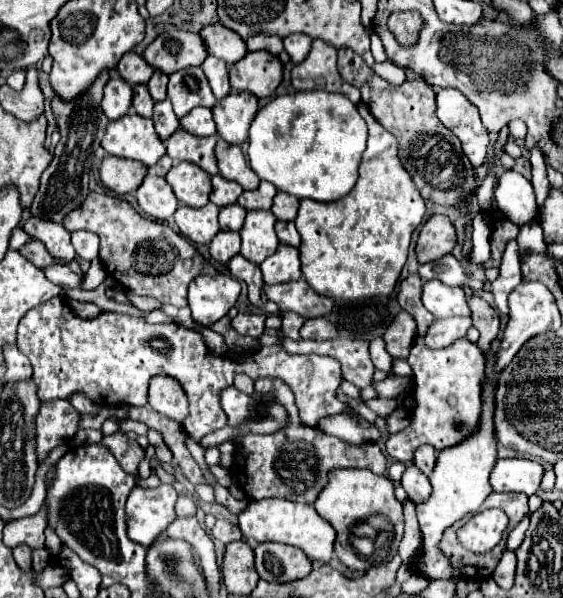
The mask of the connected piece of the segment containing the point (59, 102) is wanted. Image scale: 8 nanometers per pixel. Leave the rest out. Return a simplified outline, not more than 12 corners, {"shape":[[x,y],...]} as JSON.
{"shape":[[101,71],[71,101],[53,97],[61,141],[41,175],[33,217],[61,223],[87,197],[109,119]]}

